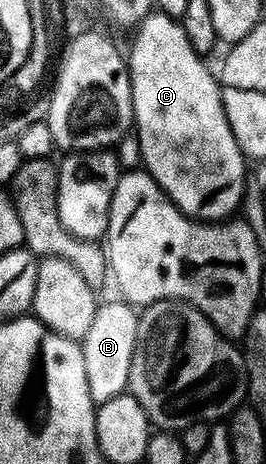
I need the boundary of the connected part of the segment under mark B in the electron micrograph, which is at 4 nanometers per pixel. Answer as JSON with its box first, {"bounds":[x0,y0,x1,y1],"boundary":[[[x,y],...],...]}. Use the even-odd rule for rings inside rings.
{"bounds":[82,299,139,406],"boundary":[[[122,299],[96,304],[93,323],[82,339],[85,355],[85,379],[89,379],[89,395],[96,406],[128,392],[129,367],[133,363],[133,347],[137,343],[139,313],[136,306]]]}

